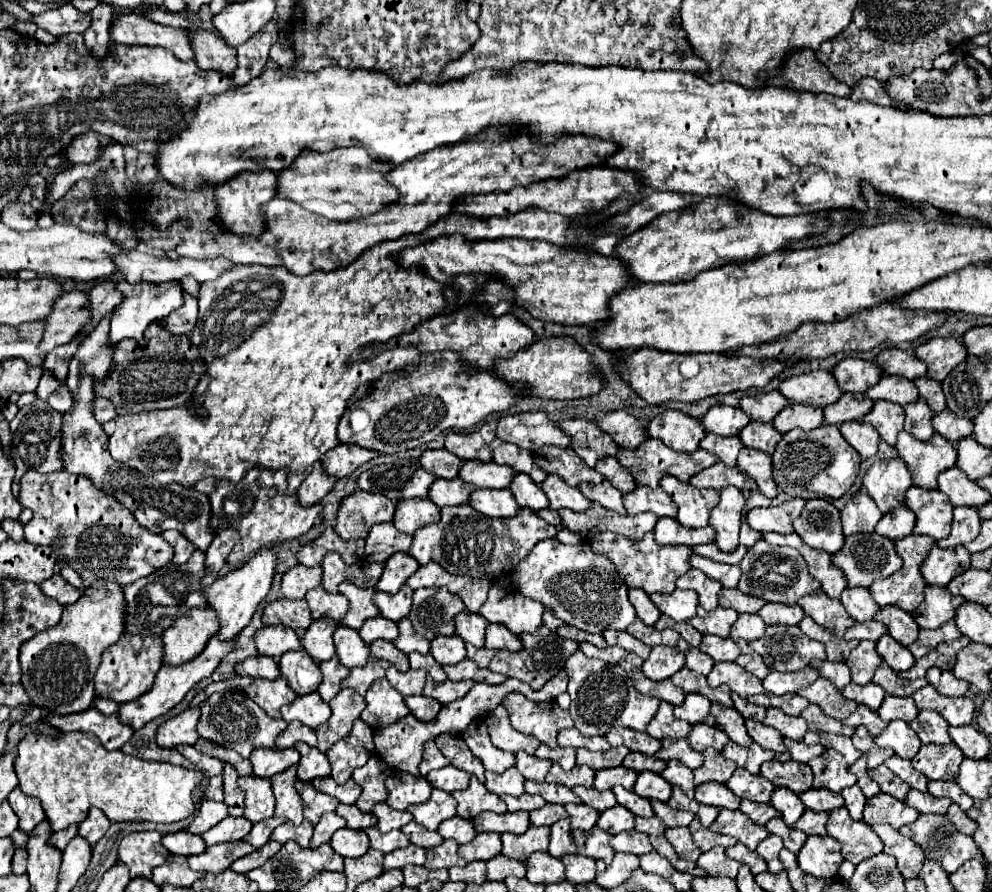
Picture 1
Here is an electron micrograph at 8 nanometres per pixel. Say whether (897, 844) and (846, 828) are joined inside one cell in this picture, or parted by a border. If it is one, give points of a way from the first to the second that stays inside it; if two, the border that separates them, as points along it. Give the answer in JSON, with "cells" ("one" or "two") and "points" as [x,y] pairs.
{"cells":"two","points":[[872,827],[872,830],[880,837],[880,840],[882,840],[883,842],[883,851]]}

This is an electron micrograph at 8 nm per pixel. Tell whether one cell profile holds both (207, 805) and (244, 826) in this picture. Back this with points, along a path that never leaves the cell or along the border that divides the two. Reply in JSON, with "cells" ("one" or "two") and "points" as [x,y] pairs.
{"cells":"two","points":[[201,835],[204,832],[210,830],[210,828],[216,826],[218,822],[224,821],[226,818],[228,818],[229,815]]}

